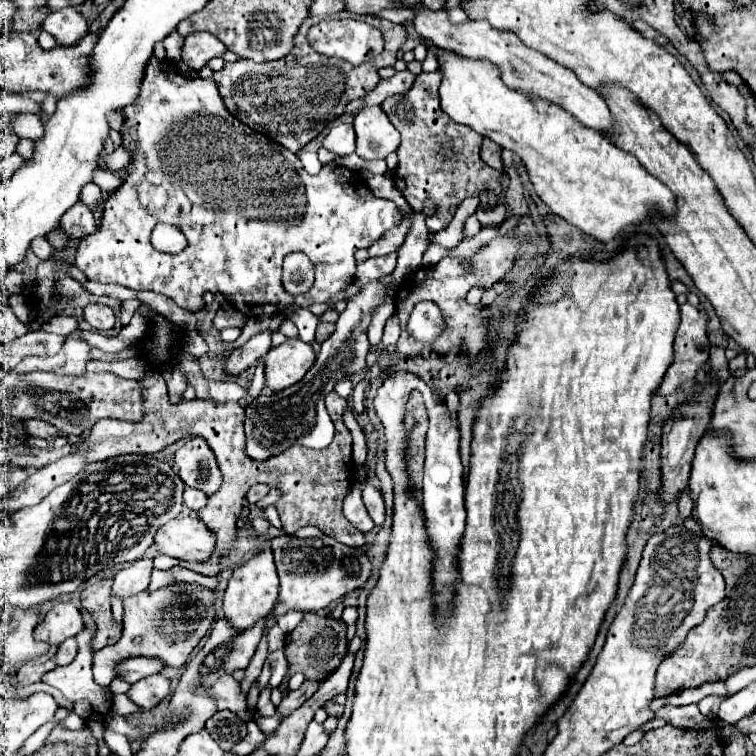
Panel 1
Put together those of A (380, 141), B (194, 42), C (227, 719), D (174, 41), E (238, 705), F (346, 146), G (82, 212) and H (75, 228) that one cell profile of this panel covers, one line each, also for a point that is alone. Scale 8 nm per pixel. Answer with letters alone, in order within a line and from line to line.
A
B
C
D
E
F
G H

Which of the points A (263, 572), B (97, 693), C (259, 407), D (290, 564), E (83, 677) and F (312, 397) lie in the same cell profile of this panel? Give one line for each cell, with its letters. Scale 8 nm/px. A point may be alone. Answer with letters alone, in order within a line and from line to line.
A
B E
C F
D

